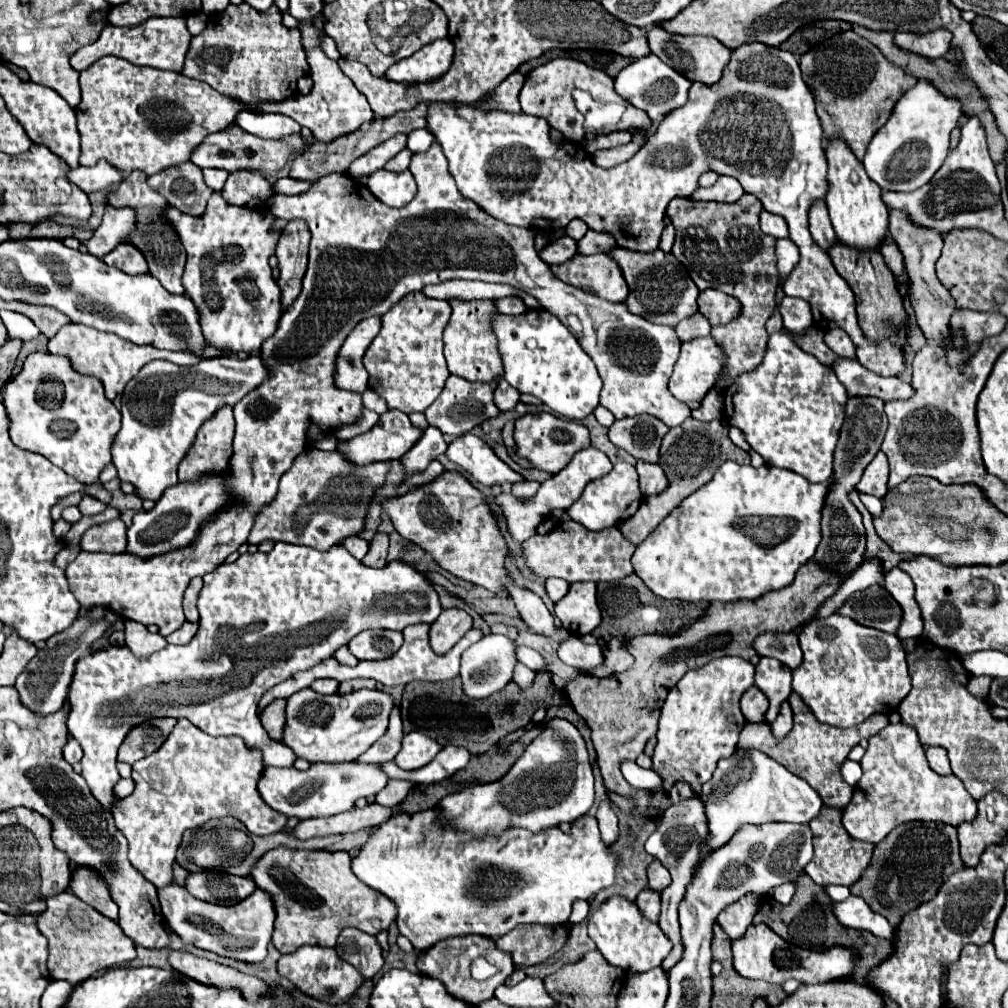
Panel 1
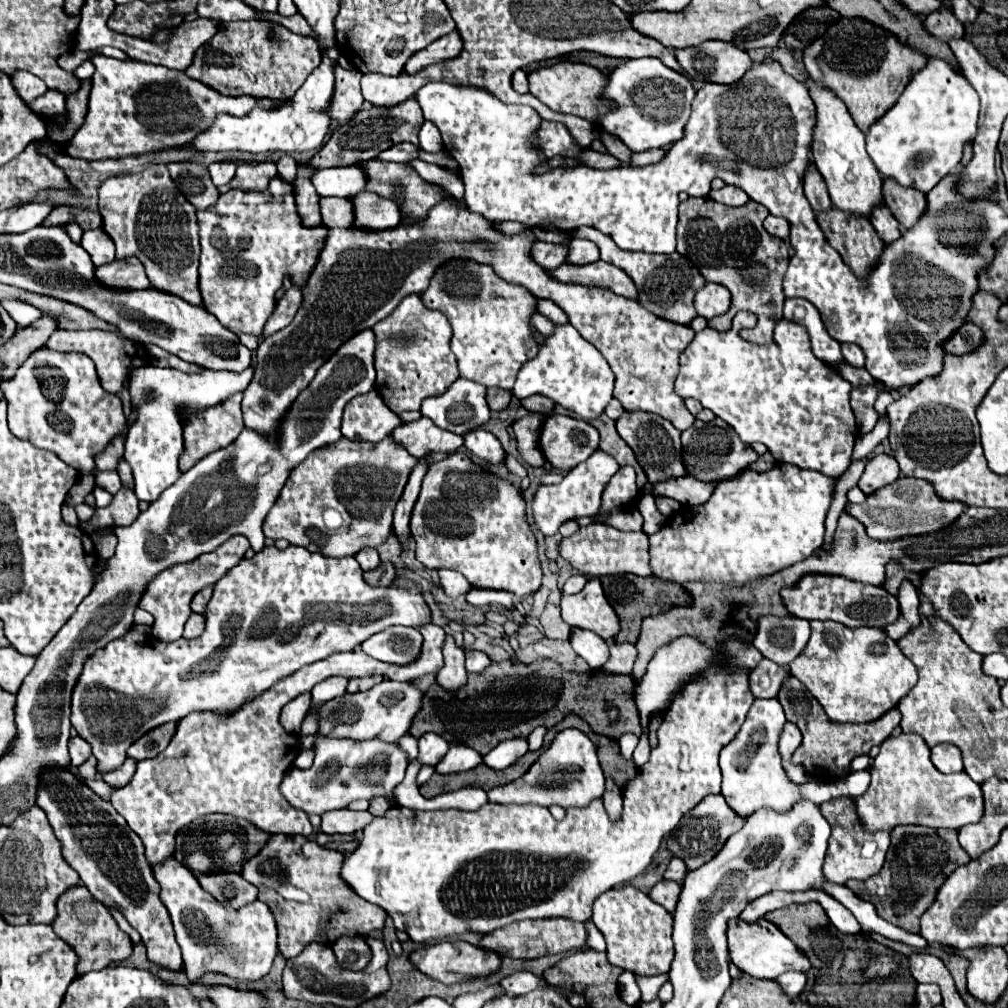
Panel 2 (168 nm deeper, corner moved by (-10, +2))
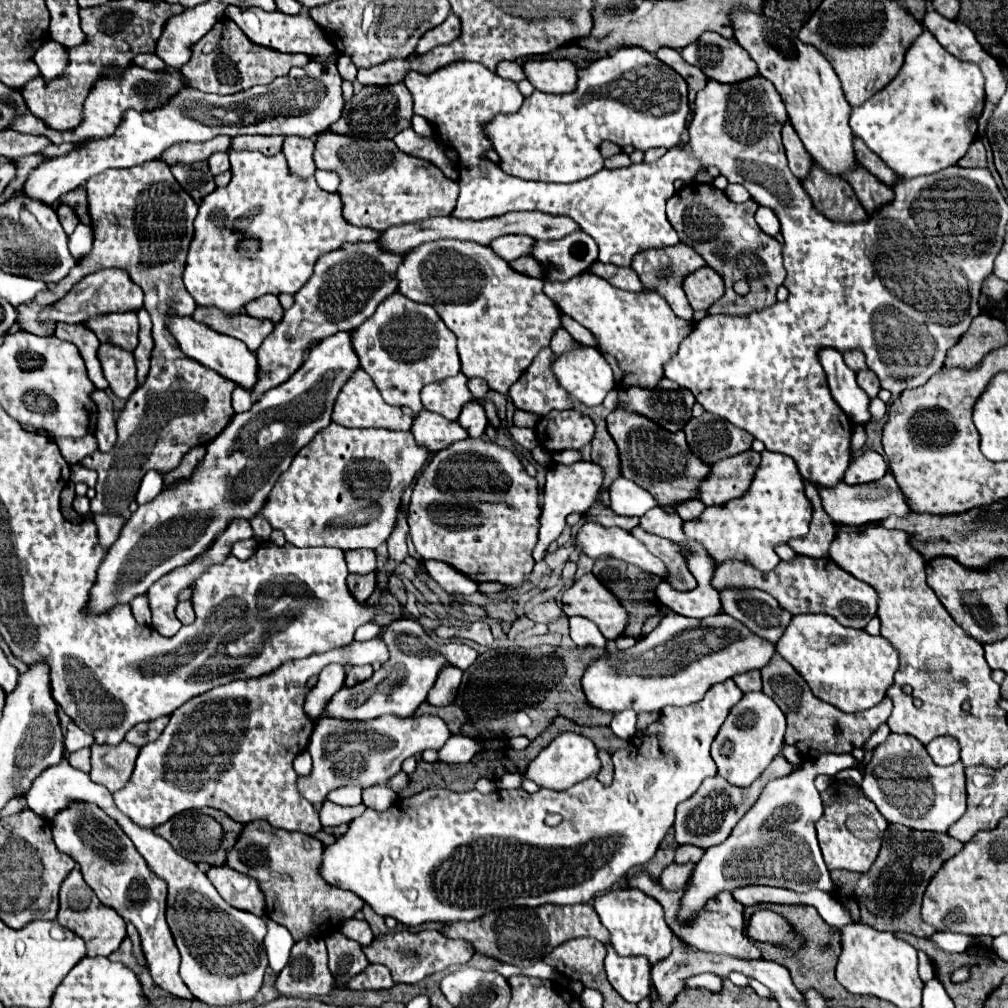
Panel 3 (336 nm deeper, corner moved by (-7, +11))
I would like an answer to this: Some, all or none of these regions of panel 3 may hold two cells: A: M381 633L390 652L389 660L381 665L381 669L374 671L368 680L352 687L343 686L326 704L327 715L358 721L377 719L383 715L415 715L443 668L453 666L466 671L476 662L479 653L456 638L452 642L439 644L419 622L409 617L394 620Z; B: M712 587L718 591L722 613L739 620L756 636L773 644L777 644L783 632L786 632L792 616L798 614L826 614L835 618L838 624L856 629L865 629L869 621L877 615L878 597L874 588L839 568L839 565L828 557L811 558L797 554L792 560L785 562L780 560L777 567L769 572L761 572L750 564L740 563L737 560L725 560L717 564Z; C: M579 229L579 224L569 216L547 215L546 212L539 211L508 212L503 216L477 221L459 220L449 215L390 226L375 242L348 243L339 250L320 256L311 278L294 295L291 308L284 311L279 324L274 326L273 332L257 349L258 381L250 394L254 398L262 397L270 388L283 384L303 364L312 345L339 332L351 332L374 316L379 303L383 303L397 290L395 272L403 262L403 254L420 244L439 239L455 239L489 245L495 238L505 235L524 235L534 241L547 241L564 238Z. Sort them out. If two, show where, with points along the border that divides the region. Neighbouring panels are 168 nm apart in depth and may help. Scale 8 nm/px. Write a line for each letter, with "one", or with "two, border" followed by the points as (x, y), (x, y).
A: one
B: two, border (718, 591), (726, 586), (756, 587), (766, 591), (792, 615)
C: two, border (376, 240), (381, 248), (402, 254)

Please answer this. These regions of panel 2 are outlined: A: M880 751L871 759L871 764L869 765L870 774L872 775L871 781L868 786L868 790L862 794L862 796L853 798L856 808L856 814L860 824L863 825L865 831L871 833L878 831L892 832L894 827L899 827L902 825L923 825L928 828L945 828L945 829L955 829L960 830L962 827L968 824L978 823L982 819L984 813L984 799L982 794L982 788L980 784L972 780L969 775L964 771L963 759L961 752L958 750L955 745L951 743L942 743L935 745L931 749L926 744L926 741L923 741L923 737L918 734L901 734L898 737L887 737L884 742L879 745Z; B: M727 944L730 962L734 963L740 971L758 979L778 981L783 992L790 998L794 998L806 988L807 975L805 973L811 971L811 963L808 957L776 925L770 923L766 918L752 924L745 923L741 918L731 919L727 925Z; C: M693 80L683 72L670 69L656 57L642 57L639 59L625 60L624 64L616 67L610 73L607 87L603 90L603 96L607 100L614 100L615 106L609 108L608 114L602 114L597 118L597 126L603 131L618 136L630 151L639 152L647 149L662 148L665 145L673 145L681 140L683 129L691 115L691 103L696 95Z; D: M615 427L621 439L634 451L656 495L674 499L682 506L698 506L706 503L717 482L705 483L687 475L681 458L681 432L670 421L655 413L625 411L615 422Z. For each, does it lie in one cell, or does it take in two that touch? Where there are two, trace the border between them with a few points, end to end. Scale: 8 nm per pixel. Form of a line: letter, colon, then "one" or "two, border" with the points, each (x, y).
A: two, border (930, 749), (931, 762), (942, 772), (957, 773), (963, 770)
B: two, border (804, 973), (790, 970), (774, 979)
C: one
D: two, border (686, 475), (670, 476), (663, 480), (650, 482)

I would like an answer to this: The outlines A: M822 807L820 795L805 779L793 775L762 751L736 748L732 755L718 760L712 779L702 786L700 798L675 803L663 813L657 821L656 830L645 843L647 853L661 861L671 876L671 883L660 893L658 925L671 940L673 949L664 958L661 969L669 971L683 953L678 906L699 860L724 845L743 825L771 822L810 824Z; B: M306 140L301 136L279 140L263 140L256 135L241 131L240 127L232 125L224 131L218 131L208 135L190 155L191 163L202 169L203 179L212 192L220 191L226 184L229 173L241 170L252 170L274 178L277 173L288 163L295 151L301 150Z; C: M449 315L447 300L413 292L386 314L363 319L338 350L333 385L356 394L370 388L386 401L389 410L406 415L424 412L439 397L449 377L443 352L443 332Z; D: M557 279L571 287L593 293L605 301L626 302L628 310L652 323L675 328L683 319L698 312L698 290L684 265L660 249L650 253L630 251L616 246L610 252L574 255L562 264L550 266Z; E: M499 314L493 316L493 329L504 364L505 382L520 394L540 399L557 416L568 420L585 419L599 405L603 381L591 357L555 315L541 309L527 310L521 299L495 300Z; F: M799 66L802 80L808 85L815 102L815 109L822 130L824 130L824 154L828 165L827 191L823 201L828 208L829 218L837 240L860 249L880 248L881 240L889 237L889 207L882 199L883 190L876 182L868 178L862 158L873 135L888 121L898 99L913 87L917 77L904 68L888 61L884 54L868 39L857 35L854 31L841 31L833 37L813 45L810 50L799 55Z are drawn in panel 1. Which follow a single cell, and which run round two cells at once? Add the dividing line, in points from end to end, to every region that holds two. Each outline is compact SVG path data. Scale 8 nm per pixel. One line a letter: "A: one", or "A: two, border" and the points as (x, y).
A: two, border (699, 798), (704, 806), (708, 827), (708, 836), (700, 845), (701, 859)
B: two, border (202, 169), (204, 167), (215, 167), (224, 168), (229, 172)
C: two, border (380, 316), (379, 331), (362, 357), (363, 367), (368, 373), (369, 387)
D: two, border (606, 254), (621, 271), (628, 289), (625, 301)
E: two, border (526, 309), (522, 314), (499, 314)
F: two, border (825, 139), (832, 136), (843, 138), (851, 151), (860, 160)

